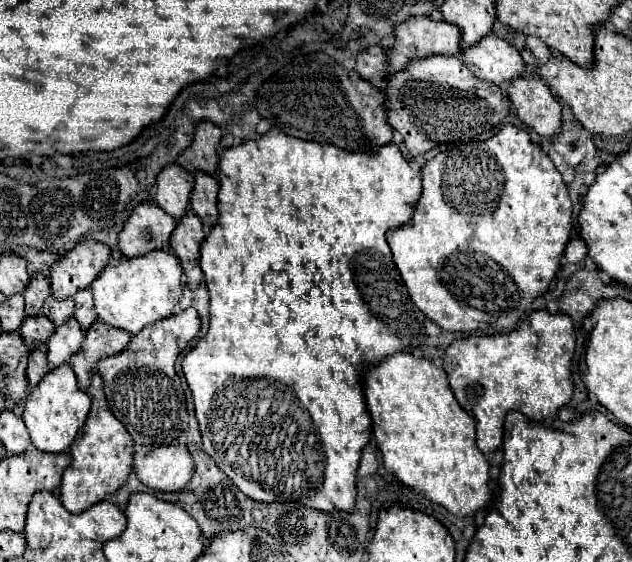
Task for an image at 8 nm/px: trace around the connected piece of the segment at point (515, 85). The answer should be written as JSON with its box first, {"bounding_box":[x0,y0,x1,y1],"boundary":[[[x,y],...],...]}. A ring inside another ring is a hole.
{"bounding_box":[506,77,560,137],"boundary":[[[516,77],[508,83],[506,95],[516,107],[518,119],[532,127],[538,135],[548,137],[560,131],[560,103],[544,81],[532,77]]]}

